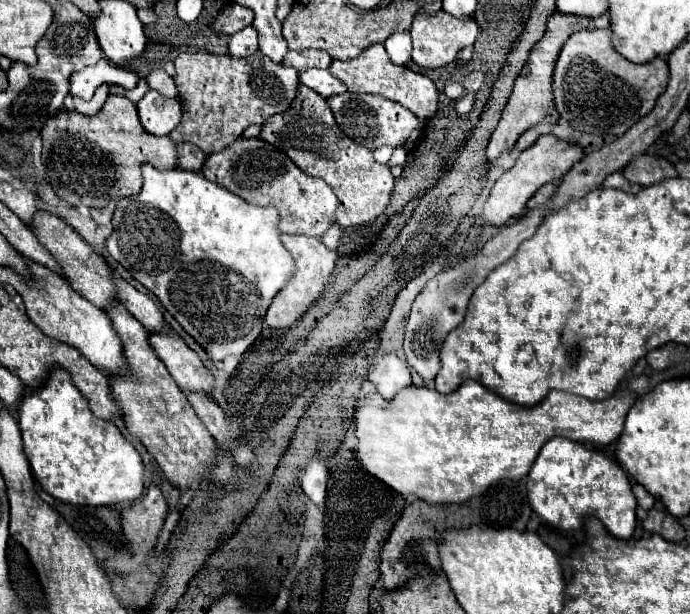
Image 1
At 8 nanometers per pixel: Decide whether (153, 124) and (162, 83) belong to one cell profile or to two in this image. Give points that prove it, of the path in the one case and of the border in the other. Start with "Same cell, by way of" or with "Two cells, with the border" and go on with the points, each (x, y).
Two cells, with the border (151, 89), (156, 90), (156, 92), (162, 94), (162, 96), (168, 98), (177, 98)

